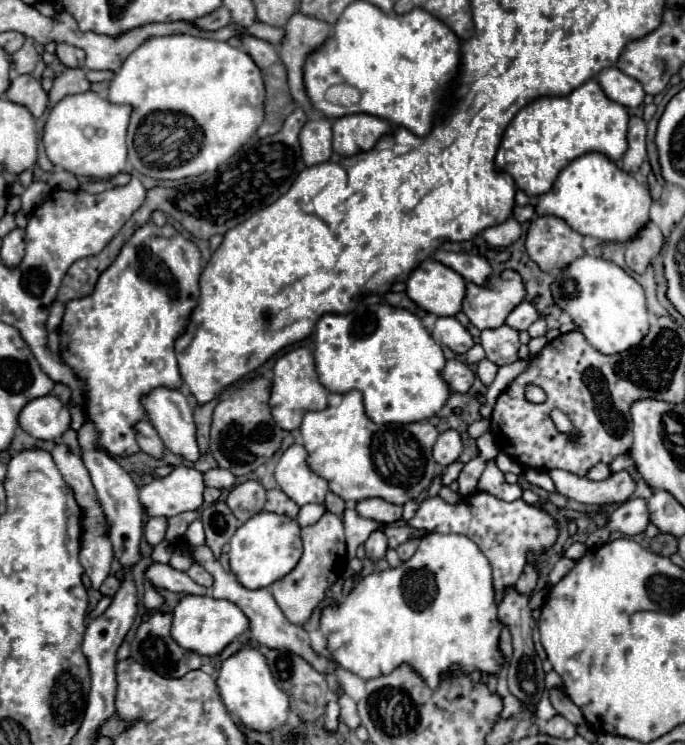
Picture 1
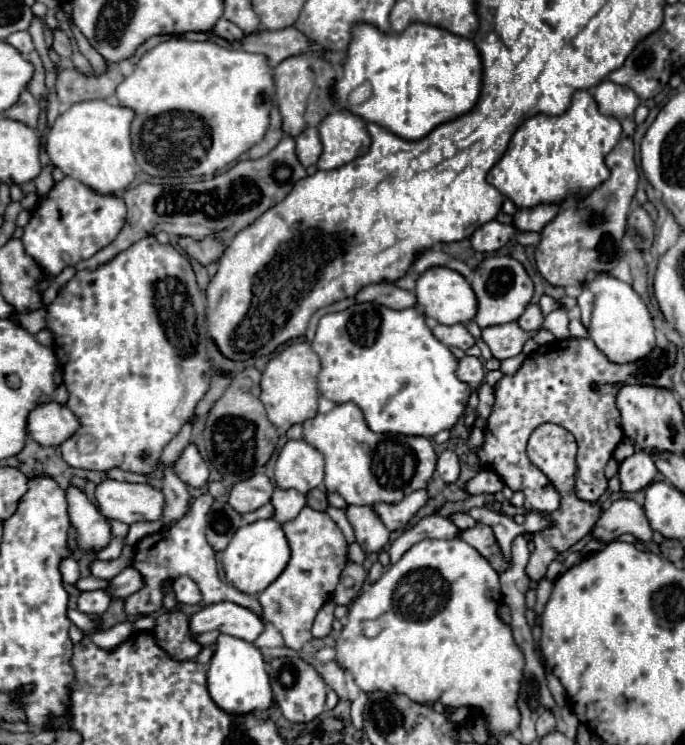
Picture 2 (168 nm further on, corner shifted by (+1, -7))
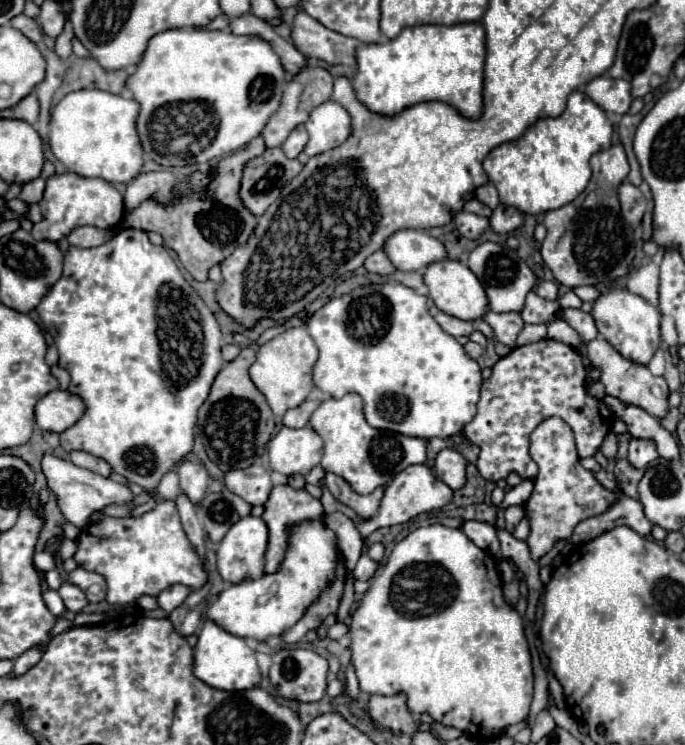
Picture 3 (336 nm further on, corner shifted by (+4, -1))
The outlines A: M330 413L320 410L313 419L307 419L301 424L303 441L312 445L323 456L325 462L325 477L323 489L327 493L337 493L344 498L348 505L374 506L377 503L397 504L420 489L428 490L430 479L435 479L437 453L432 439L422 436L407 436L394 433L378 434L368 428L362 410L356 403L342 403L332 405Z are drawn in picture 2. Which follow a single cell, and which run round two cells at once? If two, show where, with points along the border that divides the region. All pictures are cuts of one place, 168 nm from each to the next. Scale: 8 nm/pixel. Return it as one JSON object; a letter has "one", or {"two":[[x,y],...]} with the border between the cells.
{"A":"one"}

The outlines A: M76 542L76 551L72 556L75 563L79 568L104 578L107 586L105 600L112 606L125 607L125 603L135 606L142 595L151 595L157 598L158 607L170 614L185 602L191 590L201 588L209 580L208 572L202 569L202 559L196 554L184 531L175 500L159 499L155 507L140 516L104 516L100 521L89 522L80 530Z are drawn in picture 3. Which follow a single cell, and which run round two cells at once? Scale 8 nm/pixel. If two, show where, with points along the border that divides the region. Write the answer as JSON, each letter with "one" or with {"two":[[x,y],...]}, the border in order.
{"A":{"two":[[191,589],[186,585],[176,583],[165,588],[157,597]]}}

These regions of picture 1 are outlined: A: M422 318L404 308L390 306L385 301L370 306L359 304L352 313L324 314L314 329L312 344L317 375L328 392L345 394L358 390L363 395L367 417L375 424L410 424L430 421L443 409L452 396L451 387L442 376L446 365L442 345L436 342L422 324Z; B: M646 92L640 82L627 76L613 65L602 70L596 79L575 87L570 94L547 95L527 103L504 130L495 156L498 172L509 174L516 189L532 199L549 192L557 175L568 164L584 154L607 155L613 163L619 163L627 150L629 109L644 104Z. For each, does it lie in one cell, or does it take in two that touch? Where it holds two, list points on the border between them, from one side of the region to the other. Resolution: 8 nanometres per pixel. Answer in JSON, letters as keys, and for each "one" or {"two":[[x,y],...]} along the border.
{"A":"one","B":{"two":[[596,79],[595,81],[610,99],[624,105],[628,109]]}}

